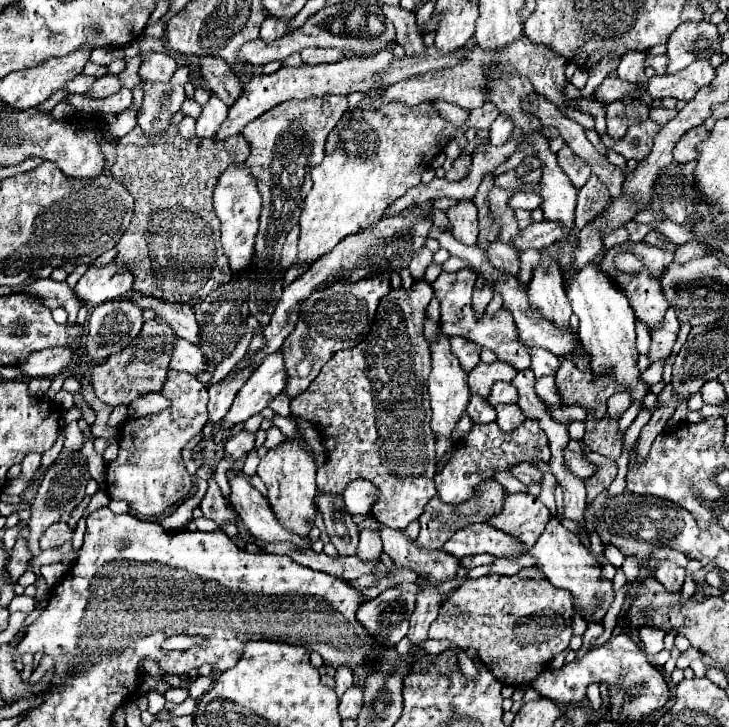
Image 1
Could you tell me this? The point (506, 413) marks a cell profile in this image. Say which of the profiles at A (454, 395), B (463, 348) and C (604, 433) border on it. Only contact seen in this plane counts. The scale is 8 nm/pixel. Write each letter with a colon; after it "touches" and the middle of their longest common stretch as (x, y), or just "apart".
A: apart
B: apart
C: apart

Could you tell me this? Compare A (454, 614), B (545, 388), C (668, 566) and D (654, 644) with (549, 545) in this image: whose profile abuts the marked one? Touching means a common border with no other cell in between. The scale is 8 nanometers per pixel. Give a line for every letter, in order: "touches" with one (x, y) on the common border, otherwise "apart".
A: touches (555, 586)
B: apart
C: apart
D: apart

